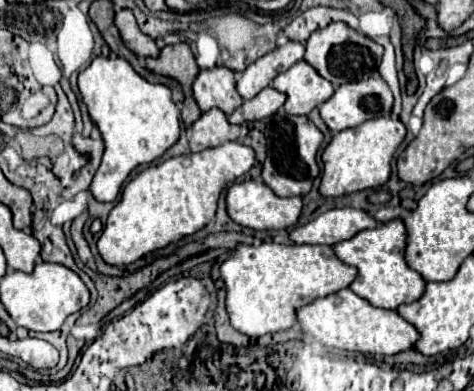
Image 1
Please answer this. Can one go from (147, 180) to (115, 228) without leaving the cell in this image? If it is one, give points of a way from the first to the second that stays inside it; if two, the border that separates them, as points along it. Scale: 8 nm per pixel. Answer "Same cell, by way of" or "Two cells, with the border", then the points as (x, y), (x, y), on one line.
Same cell, by way of (147, 204)

